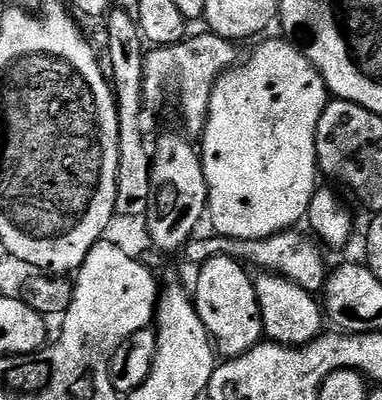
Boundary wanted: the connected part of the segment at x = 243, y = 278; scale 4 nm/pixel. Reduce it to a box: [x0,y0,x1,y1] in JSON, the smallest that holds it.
[194,255,264,359]

